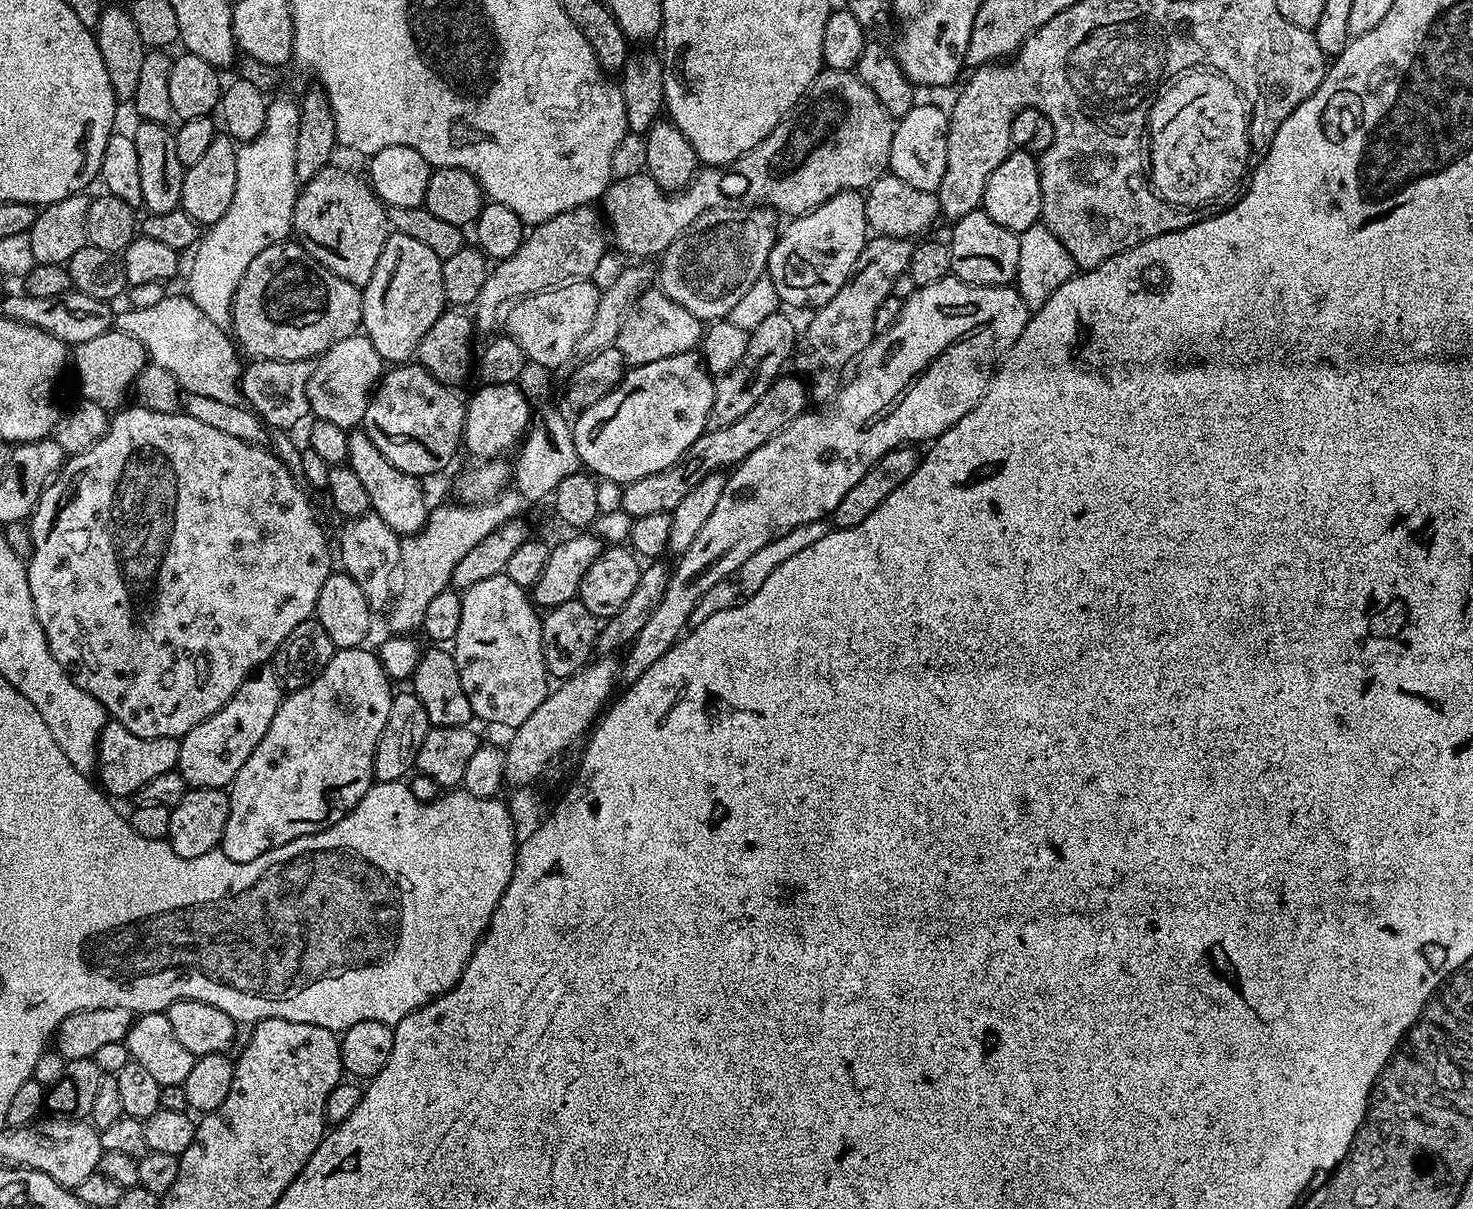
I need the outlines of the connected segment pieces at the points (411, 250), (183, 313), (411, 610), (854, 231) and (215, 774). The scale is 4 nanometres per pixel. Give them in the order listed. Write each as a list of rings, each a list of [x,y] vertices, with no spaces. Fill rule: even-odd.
[[[393,231],[386,246],[382,246],[378,266],[374,266],[374,274],[370,274],[370,282],[363,285],[362,291],[363,335],[370,338],[381,361],[392,366],[399,366],[415,357],[422,338],[426,338],[426,330],[430,330],[446,310],[442,261],[438,254],[398,231]]]
[[[166,294],[160,302],[147,308],[127,307],[120,309],[113,315],[113,327],[130,336],[134,336],[146,349],[149,359],[163,369],[170,370],[179,382],[181,389],[189,394],[201,394],[213,400],[219,400],[222,404],[240,404],[239,382],[242,371],[242,360],[238,358],[238,348],[231,335],[216,323],[210,321],[206,314],[187,295],[172,296]]]
[[[504,490],[499,495],[482,504],[455,502],[447,508],[440,504],[428,513],[428,521],[414,536],[403,537],[400,541],[402,561],[402,587],[387,609],[388,632],[392,634],[412,634],[423,629],[426,606],[437,594],[442,594],[452,583],[452,571],[458,561],[469,552],[486,534],[498,530],[508,520],[517,519],[516,512],[522,500],[515,491]],[[404,584],[404,589],[403,588]]]
[[[853,190],[851,192],[839,192],[834,194],[834,198],[830,198],[826,202],[822,202],[812,212],[805,212],[804,215],[798,216],[787,221],[789,224],[783,225],[782,231],[777,235],[774,246],[770,250],[770,258],[768,259],[768,267],[766,269],[766,275],[774,282],[774,290],[778,290],[781,301],[785,305],[793,304],[796,308],[804,308],[807,304],[811,306],[819,306],[830,302],[830,298],[834,298],[834,294],[838,294],[838,290],[842,290],[842,286],[848,279],[852,277],[852,271],[854,266],[858,262],[858,254],[862,254],[865,244],[870,239],[870,229],[868,226],[868,219],[866,218],[866,206],[864,205],[864,196],[859,191]]]
[[[261,666],[242,682],[242,686],[210,718],[196,724],[180,740],[180,762],[178,771],[188,786],[193,788],[227,789],[232,779],[242,770],[246,758],[254,754],[254,746],[262,742],[262,734],[270,730],[274,714],[286,695],[275,667]]]

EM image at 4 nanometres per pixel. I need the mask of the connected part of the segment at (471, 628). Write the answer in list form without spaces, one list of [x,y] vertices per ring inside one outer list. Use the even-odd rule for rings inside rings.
[[[501,574],[474,582],[474,586],[462,592],[462,623],[454,641],[454,655],[458,666],[458,678],[462,678],[462,690],[466,692],[549,692],[550,675],[544,660],[528,660],[536,656],[536,640],[543,642],[542,616],[525,588]]]

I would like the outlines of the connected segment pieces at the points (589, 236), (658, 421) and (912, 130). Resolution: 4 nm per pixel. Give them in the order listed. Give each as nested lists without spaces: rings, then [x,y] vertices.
[[[592,206],[575,208],[572,212],[563,212],[546,222],[535,225],[525,235],[522,246],[518,246],[518,250],[514,250],[514,254],[510,254],[510,258],[499,261],[489,271],[486,286],[482,286],[482,294],[476,299],[474,305],[475,327],[479,331],[481,328],[482,331],[488,332],[496,324],[496,311],[500,307],[503,309],[525,296],[533,296],[535,292],[547,292],[548,289],[555,288],[570,280],[591,278],[594,270],[597,269],[598,262],[606,255],[604,240],[606,244],[606,228],[602,223],[601,213]]]
[[[699,351],[670,354],[658,362],[646,362],[629,367],[622,382],[606,398],[598,398],[594,406],[583,409],[577,420],[571,421],[574,450],[578,450],[581,465],[593,477],[613,480],[621,486],[638,482],[646,474],[658,474],[681,463],[694,442],[708,428],[710,406],[714,402],[714,377],[704,364]]]
[[[917,102],[912,105],[905,116],[896,120],[894,130],[894,142],[890,146],[890,158],[888,166],[891,175],[902,178],[902,182],[907,182],[909,186],[914,186],[918,190],[936,192],[942,182],[942,174],[946,174],[946,150],[948,149],[948,118],[949,113],[944,112],[936,104],[923,104]]]

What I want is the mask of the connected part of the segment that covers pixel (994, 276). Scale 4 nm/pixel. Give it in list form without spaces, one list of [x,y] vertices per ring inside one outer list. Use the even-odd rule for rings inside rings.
[[[977,210],[966,214],[951,225],[952,240],[947,241],[952,263],[951,275],[967,284],[977,284],[983,288],[999,288],[1015,281],[1018,274],[1018,246],[1020,238],[1017,233],[998,226],[990,214]]]

